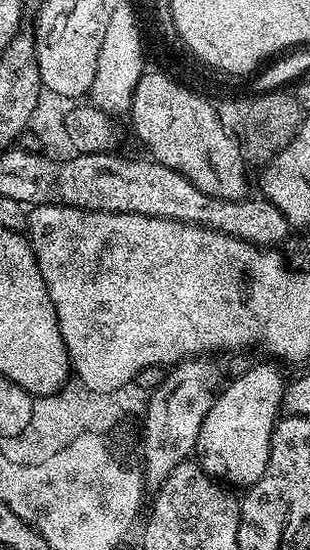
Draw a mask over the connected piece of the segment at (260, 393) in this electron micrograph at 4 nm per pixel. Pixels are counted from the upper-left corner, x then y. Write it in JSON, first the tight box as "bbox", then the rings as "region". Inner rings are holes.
{"bbox":[197,360,287,488],"region":[[[263,360],[217,394],[197,439],[197,458],[209,476],[248,488],[266,473],[271,434],[279,419],[287,387],[276,367],[276,363]]]}

